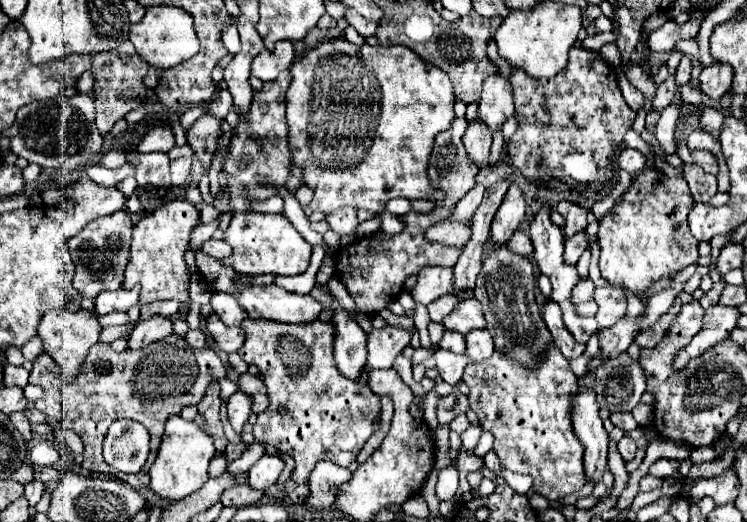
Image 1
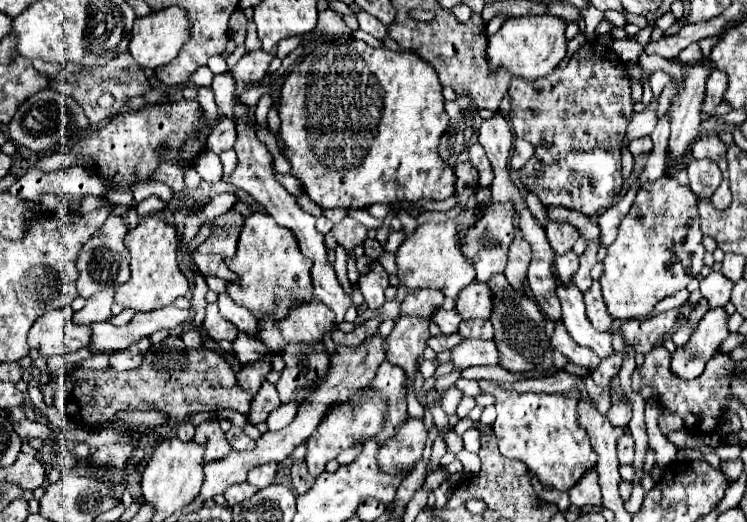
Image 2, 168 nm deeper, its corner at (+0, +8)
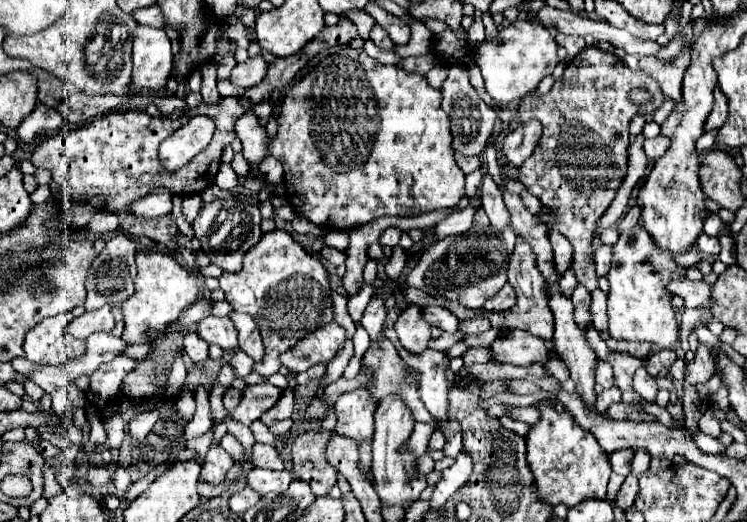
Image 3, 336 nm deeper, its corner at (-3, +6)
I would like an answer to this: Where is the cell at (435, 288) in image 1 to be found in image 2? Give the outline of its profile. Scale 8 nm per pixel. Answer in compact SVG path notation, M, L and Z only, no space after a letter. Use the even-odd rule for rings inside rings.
M422 288L412 292L402 304L400 304L400 316L408 316L408 318L430 318L430 314L442 306L444 296L440 294L440 290L432 290L432 288Z

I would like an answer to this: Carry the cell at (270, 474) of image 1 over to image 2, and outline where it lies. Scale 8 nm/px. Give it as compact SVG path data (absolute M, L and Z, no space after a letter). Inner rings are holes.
M264 464L264 466L252 468L248 472L248 484L256 486L256 488L266 488L276 480L276 470L278 470L276 464Z

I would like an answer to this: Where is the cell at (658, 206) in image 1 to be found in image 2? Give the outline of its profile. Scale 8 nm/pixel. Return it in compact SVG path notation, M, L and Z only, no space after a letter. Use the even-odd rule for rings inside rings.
M670 176L646 184L634 198L628 216L622 220L618 228L618 238L608 248L604 258L604 274L600 278L600 286L608 306L608 314L614 320L632 320L632 318L648 316L662 298L666 298L668 294L676 294L678 290L684 290L688 282L700 274L704 266L702 256L704 256L704 246L702 246L696 196Z

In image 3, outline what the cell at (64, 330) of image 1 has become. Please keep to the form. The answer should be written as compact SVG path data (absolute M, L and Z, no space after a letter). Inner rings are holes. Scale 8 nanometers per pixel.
M57 314L51 316L29 330L25 336L25 356L35 364L65 364L75 358L75 350L71 346L71 338L67 334L67 324L73 314Z

